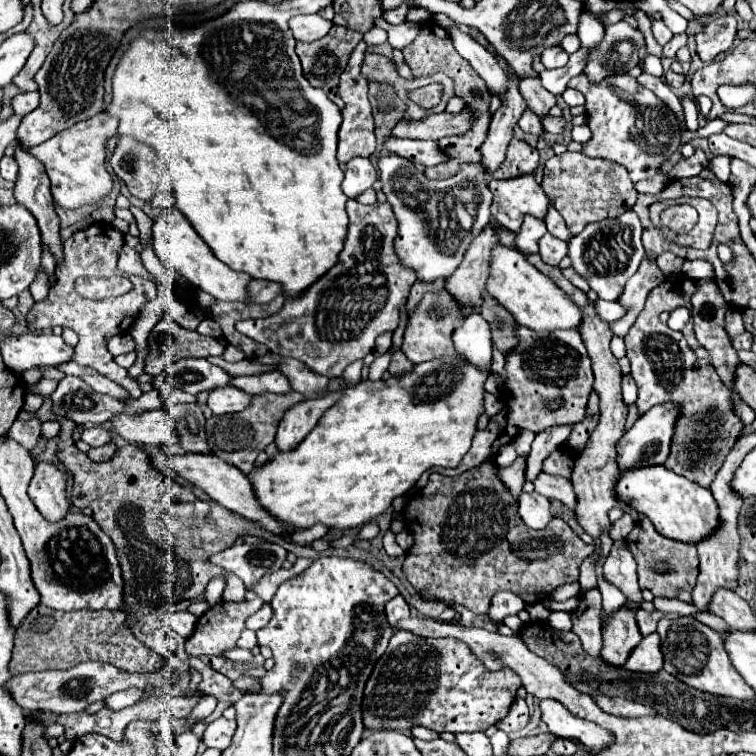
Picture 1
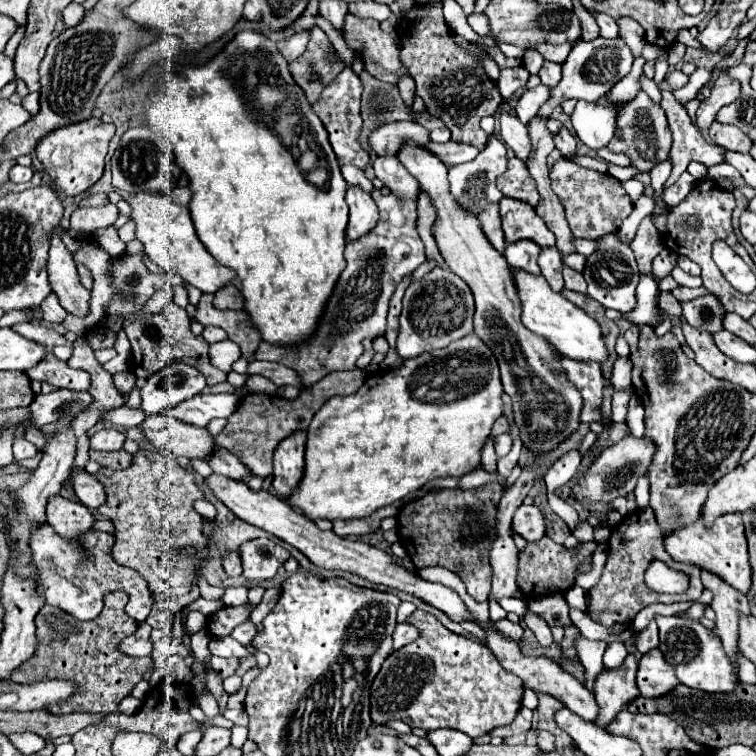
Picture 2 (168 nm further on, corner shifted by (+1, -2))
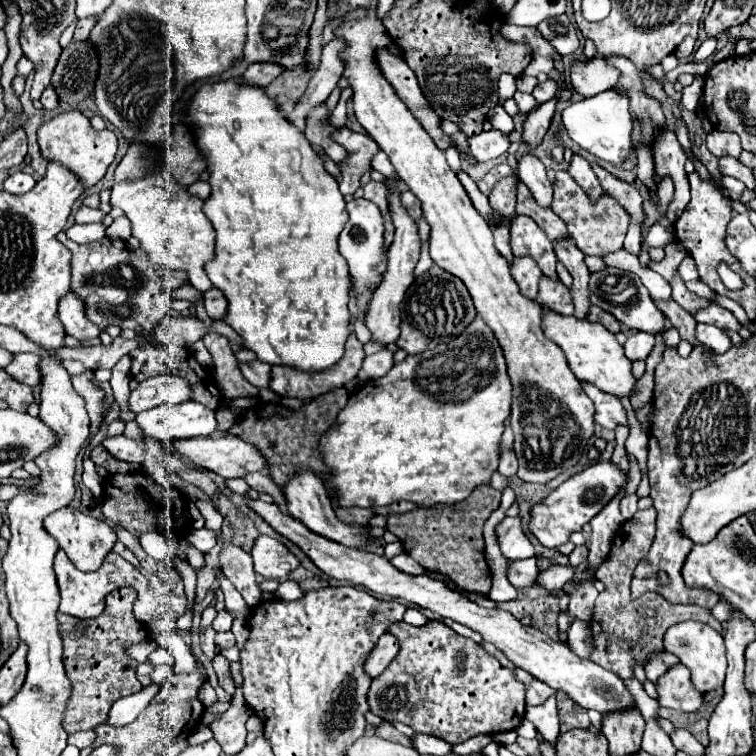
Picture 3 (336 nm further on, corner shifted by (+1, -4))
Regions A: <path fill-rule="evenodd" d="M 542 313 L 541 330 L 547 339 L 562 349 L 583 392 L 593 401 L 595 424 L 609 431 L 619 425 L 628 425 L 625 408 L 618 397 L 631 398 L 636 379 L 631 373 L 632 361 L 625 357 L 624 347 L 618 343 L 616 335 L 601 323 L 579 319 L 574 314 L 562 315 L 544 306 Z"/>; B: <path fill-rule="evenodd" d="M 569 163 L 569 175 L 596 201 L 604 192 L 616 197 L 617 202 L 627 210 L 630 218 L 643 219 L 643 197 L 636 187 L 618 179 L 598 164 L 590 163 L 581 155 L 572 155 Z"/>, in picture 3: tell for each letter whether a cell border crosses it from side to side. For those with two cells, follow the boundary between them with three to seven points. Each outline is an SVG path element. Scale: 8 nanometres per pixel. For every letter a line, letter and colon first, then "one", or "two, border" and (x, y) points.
A: two, border (580, 382), (587, 380), (617, 398)
B: two, border (592, 164), (591, 168), (596, 174), (603, 191)

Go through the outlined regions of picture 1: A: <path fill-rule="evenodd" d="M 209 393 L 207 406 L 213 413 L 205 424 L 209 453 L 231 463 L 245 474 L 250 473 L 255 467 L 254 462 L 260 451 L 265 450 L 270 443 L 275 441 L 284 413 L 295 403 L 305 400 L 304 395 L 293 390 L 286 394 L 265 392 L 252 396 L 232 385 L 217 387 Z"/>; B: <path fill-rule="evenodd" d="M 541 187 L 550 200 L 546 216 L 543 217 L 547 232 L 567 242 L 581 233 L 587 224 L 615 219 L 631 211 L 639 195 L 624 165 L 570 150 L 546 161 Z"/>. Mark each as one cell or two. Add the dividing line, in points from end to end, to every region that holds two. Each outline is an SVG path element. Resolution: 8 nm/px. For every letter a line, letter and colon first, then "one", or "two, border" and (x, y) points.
A: two, border (253, 396), (250, 403), (242, 410), (213, 415)
B: two, border (550, 203), (562, 217), (565, 226), (573, 235)

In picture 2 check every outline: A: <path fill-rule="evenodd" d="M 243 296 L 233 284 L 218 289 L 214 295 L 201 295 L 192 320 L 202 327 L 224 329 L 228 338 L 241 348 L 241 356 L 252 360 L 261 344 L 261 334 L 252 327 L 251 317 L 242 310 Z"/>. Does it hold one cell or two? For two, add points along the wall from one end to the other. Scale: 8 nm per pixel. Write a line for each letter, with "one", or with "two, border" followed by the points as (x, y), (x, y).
A: two, border (214, 295), (211, 302), (217, 308), (241, 310)

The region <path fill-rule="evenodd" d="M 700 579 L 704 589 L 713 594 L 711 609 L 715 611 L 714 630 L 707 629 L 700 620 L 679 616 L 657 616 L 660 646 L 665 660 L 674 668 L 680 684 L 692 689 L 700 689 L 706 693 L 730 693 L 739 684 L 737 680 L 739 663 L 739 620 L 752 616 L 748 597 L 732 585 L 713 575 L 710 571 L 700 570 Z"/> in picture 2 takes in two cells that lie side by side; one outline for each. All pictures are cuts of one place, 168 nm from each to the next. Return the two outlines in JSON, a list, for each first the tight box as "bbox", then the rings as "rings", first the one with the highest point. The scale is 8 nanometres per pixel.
[{"bbox":[700,570,752,676],"rings":[[[700,570],[700,579],[704,589],[713,594],[710,606],[716,615],[714,632],[721,639],[722,647],[733,664],[733,672],[738,676],[739,620],[745,616],[752,616],[748,597],[710,571]]]},{"bbox":[655,616,739,693],"rings":[[[657,616],[655,620],[660,638],[658,648],[674,668],[680,684],[706,693],[730,693],[735,690],[739,681],[733,672],[733,664],[722,647],[721,639],[714,630],[704,627],[700,620],[681,616]]]}]

